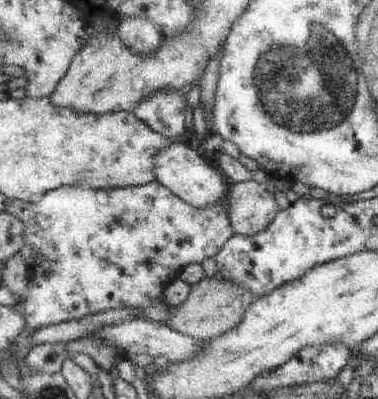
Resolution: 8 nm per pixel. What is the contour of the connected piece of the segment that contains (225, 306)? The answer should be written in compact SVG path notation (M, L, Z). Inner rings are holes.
M215 277L205 278L193 286L192 293L185 303L181 306L168 306L169 316L166 323L181 334L209 342L238 329L256 299L256 296L238 284L225 279L219 281Z

